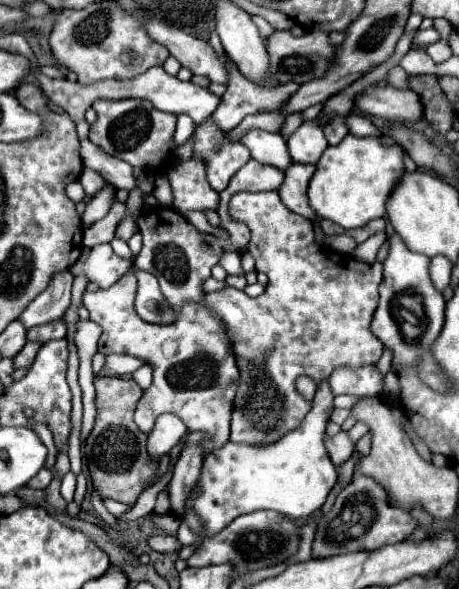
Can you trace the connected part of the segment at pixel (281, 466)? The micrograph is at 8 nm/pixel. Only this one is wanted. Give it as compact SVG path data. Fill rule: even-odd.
M327 380L319 382L319 390L313 398L313 410L307 414L307 418L301 422L301 426L289 434L283 436L283 440L271 444L271 446L247 446L247 444L233 444L227 442L221 450L215 450L209 458L205 458L201 468L201 478L197 482L197 488L189 494L187 506L193 506L205 526L203 536L217 534L225 524L229 524L233 518L255 512L255 510L275 510L285 514L291 520L301 520L313 516L327 500L327 494L337 482L337 468L333 466L325 444L323 434L327 426L327 412L333 410L333 394Z

